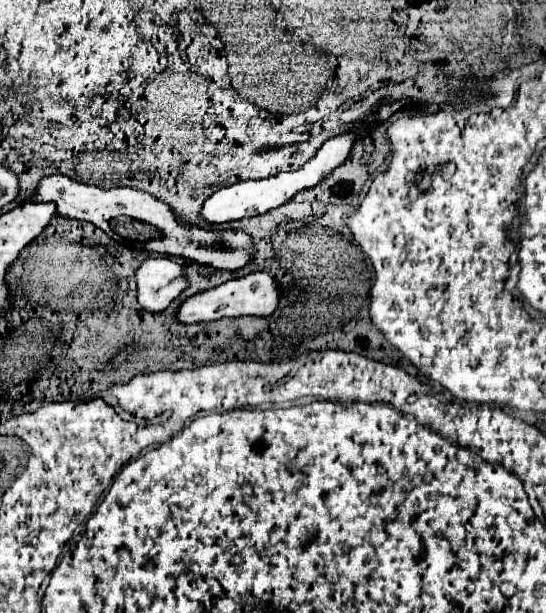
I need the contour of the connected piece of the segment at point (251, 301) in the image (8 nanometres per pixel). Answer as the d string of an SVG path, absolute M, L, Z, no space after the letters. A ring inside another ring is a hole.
M259 271L241 279L231 279L229 283L223 283L215 289L193 295L181 305L177 319L183 323L199 323L199 321L217 321L223 317L241 317L241 315L269 317L277 309L279 299L281 299L279 281L275 281L275 277L269 275L267 271Z

